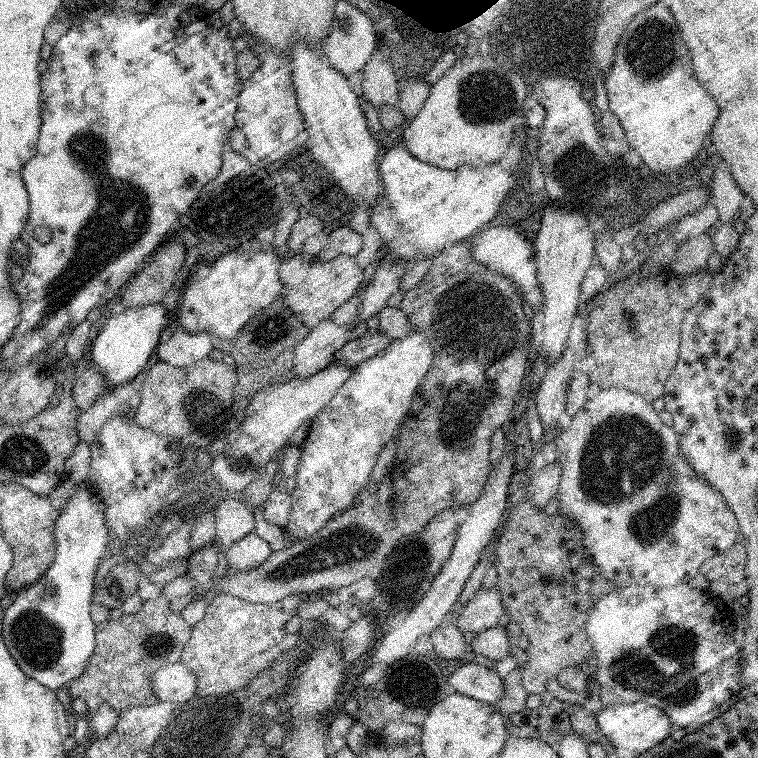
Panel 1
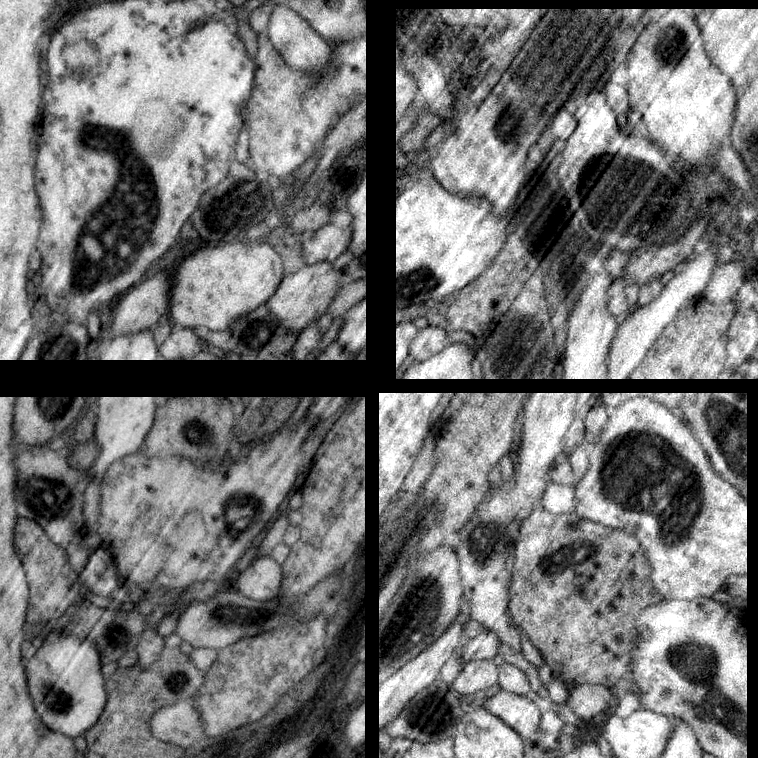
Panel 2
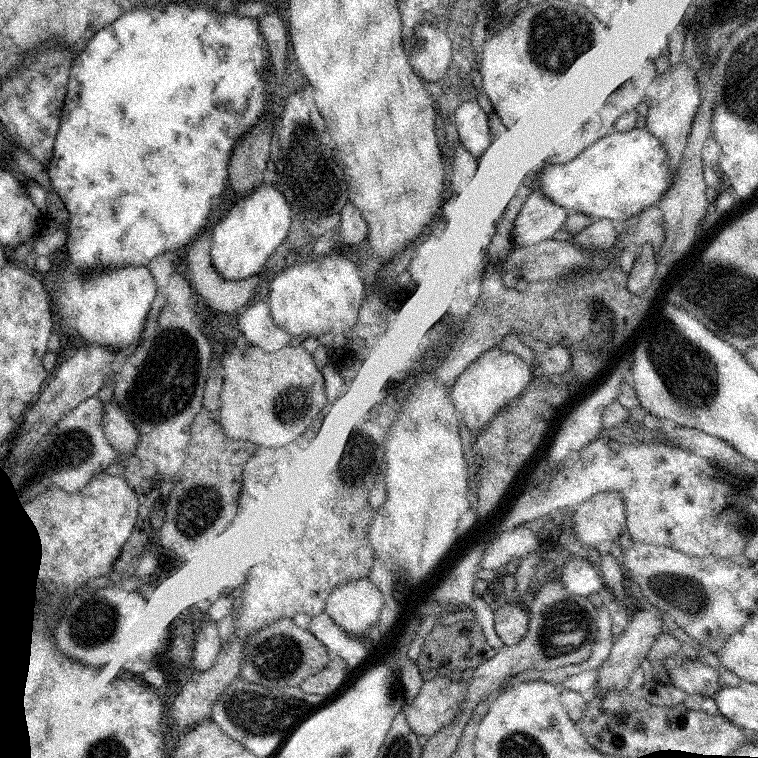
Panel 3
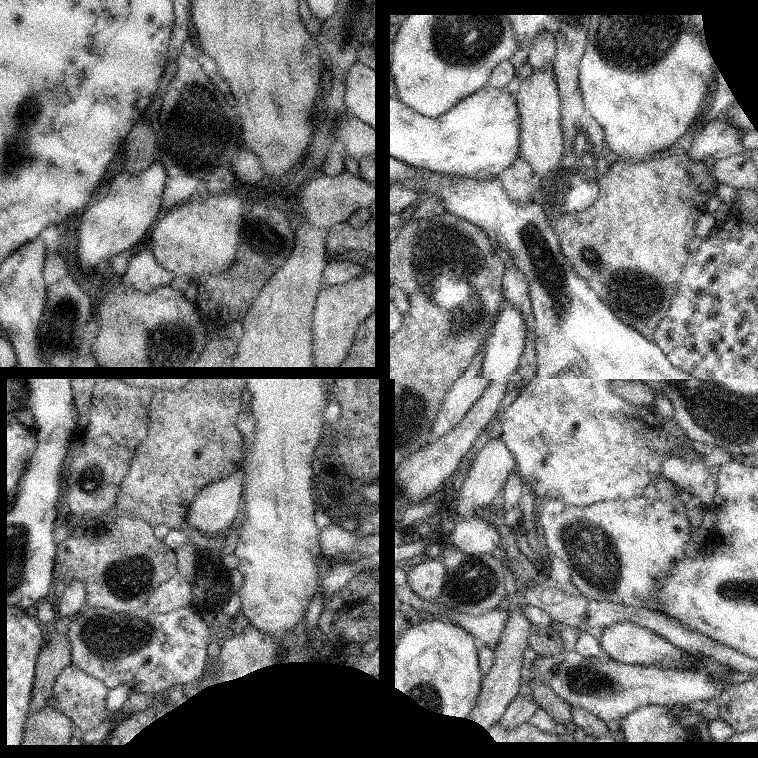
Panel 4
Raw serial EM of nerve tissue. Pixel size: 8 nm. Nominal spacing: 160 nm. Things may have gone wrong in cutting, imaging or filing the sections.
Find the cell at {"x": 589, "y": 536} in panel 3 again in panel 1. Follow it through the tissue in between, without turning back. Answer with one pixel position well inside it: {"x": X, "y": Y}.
{"x": 486, "y": 610}

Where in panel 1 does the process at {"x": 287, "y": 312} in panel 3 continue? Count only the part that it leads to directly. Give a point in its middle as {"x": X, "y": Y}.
{"x": 223, "y": 295}

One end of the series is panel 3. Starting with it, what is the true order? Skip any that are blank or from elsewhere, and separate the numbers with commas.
3, 4, 1, 2

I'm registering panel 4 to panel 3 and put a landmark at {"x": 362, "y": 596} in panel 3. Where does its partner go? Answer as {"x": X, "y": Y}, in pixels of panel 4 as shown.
{"x": 220, "y": 513}

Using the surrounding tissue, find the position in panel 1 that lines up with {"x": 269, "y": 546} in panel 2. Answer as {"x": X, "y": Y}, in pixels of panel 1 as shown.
{"x": 255, "y": 511}

